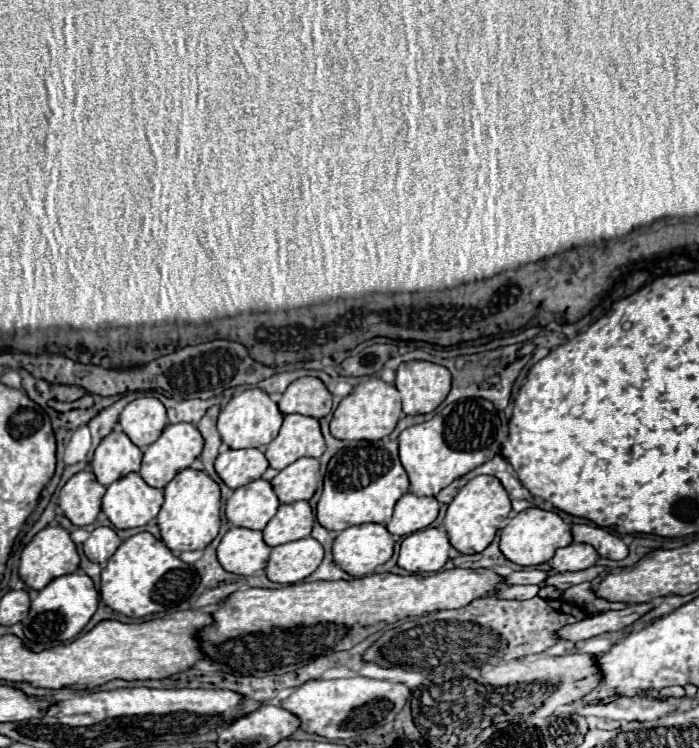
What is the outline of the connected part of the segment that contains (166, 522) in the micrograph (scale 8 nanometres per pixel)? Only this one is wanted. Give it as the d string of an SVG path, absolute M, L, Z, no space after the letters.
M195 469L181 471L165 487L165 503L157 515L161 539L175 555L183 551L205 549L219 533L219 527L221 527L219 509L221 509L219 485L205 471L195 471Z

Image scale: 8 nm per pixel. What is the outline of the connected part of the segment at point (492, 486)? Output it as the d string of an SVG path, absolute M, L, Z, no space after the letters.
M479 475L473 477L457 493L453 503L447 507L443 525L451 545L463 555L473 555L481 553L493 541L497 529L503 525L503 519L507 519L509 513L511 513L511 499L509 493L503 489L503 485L499 483L499 479L489 475Z

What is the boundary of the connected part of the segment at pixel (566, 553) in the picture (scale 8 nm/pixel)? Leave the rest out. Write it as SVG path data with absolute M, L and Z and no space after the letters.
M571 543L563 549L555 551L555 557L549 561L551 569L557 573L567 573L567 571L581 571L591 565L595 565L599 559L597 551L591 545L585 543Z

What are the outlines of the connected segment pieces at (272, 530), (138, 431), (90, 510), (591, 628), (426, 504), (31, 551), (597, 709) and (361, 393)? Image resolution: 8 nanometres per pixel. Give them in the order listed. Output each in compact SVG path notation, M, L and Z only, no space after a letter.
M297 501L289 505L279 505L277 515L267 523L263 535L269 547L277 547L283 543L309 537L311 529L313 529L311 507L307 501Z
M139 397L123 409L119 425L123 433L143 451L147 445L151 445L151 441L155 441L155 437L159 437L159 433L163 433L169 419L159 399Z
M81 471L81 473L75 473L61 489L59 507L63 509L65 517L73 525L85 527L97 519L101 511L103 493L105 493L105 487L97 483L93 473Z
M641 603L641 605L627 605L621 611L605 611L605 613L595 613L585 617L579 623L567 625L559 631L559 637L563 641L581 641L581 639L589 639L607 631L621 631L625 627L629 627L631 623L635 623L637 619L641 619L645 613L649 613L651 609L655 609L653 603Z
M405 493L395 505L395 513L387 523L387 531L397 537L407 537L429 527L437 519L437 513L439 503L435 497L417 497L413 493Z
M49 525L43 531L39 531L33 537L33 541L23 549L19 575L27 587L39 591L43 589L43 585L47 585L47 581L51 581L51 577L63 577L63 573L75 573L77 567L79 567L79 553L69 533L59 525Z
M621 697L609 705L581 705L579 713L585 717L601 717L615 721L651 721L669 711L675 711L683 699L671 697L669 701L651 701L645 697Z
M369 377L363 379L357 385L355 393L347 395L335 409L331 419L331 435L343 441L377 441L391 435L399 419L401 419L401 405L397 389L387 385L379 377Z

